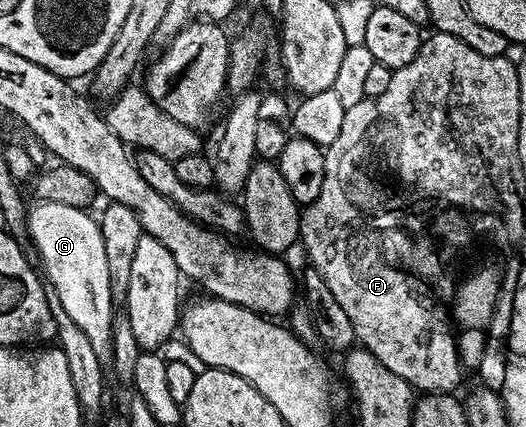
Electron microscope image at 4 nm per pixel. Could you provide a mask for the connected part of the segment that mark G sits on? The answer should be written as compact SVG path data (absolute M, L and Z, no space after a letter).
M45 200L36 203L27 213L27 236L32 246L39 251L39 260L43 263L41 272L50 291L57 294L69 318L81 326L97 358L107 362L111 360L113 321L117 309L111 299L105 238L101 236L98 219L94 215L91 217L91 214L90 211L65 206L61 202Z

